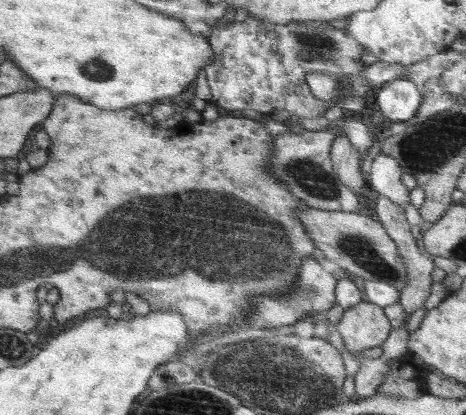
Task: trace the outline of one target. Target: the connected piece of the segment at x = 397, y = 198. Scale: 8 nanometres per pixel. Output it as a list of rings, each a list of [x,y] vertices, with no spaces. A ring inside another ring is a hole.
[[[385,153],[375,155],[371,161],[371,175],[368,187],[381,195],[389,198],[393,203],[405,209],[410,201],[410,192],[402,183],[403,170],[397,164],[397,160]]]

